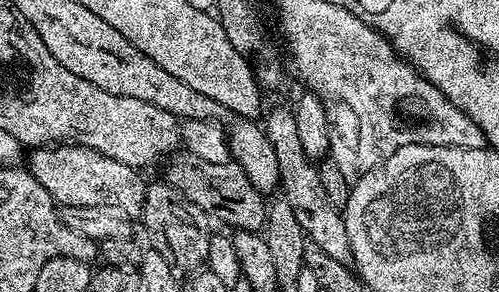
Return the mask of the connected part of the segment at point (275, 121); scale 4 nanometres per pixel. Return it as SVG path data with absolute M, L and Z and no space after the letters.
M273 110L269 115L264 115L263 129L275 148L275 154L279 160L281 172L280 189L291 208L299 224L305 229L308 241L319 244L327 256L339 260L339 264L352 267L355 262L355 248L351 244L351 236L347 236L347 224L344 213L331 204L327 192L323 188L323 180L319 180L319 166L314 159L307 156L303 150L303 140L299 140L299 128L296 127L294 111Z

